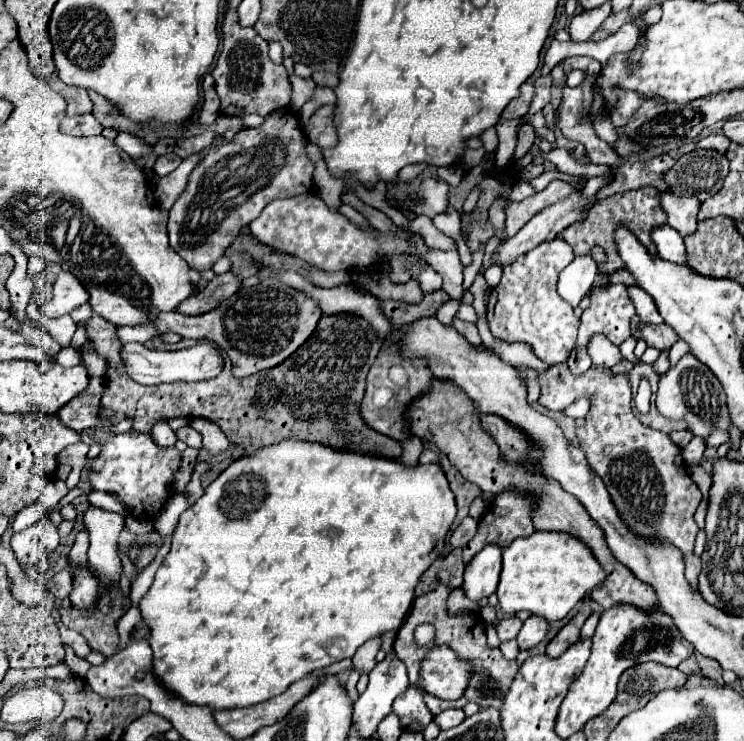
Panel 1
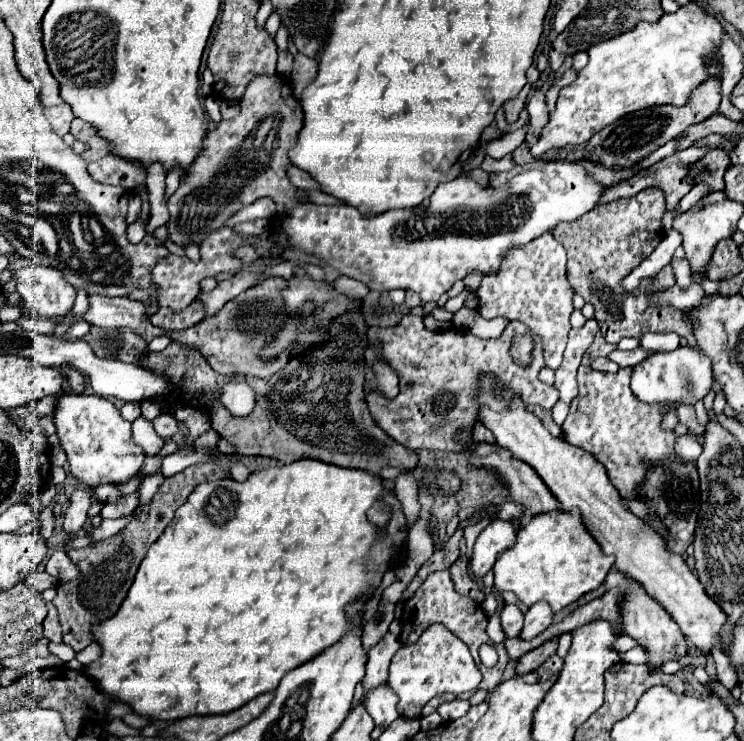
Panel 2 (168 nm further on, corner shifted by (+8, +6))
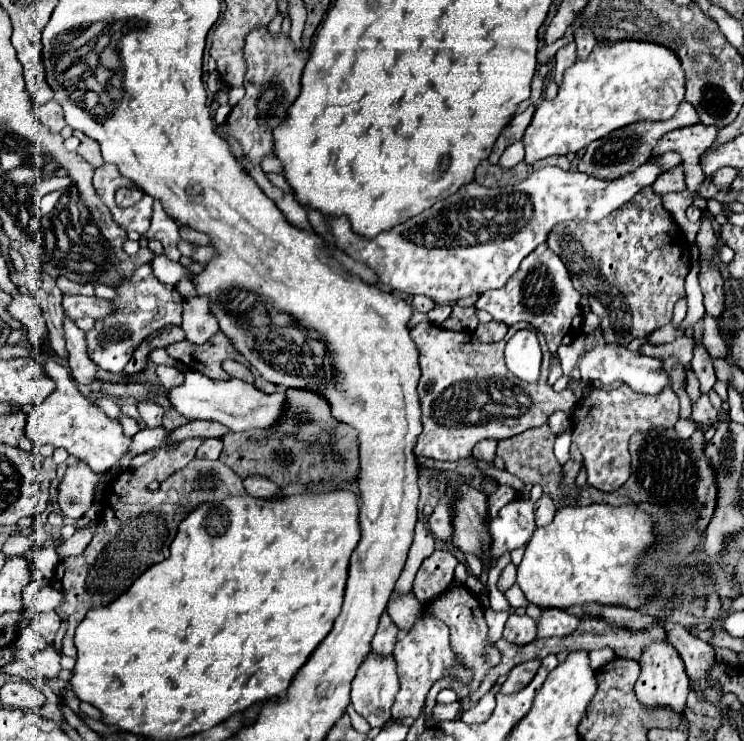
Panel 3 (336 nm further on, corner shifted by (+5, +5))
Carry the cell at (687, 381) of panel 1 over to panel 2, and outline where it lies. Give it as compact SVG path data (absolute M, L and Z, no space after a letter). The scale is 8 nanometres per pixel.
M688 346L676 348L672 352L656 352L648 356L646 360L642 360L638 366L634 366L630 388L632 388L632 394L640 402L646 402L646 404L682 402L682 404L694 406L712 388L712 366L710 366L708 356Z

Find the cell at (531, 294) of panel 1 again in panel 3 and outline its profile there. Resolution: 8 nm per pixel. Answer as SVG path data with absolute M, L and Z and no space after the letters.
M543 243L523 259L521 267L507 281L507 285L483 293L475 307L489 311L493 321L501 321L505 325L513 325L513 321L531 323L545 335L549 351L557 353L559 345L575 339L575 335L581 331L583 311L579 307L579 299L581 295L573 289L563 261L559 261L559 255L547 249L547 243Z

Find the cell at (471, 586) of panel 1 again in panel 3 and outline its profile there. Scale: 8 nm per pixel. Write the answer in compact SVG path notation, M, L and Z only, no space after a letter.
M511 501L505 505L499 515L491 521L491 557L499 559L503 553L511 553L527 545L535 531L533 521L533 503L531 501Z

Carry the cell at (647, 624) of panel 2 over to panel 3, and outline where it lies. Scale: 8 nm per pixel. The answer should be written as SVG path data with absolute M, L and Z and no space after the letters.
M665 637L663 641L651 641L651 645L647 645L647 649L641 653L639 665L641 665L641 675L635 685L635 693L637 693L639 701L647 707L667 705L667 707L683 713L691 679L687 677L685 663L683 663L679 651L669 643L669 639Z

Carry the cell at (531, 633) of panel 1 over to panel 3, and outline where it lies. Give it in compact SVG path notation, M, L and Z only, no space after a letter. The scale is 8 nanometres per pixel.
M549 607L543 609L539 619L537 619L537 637L545 639L545 637L565 637L569 633L573 633L573 629L577 629L579 619L569 615L563 609L557 607Z

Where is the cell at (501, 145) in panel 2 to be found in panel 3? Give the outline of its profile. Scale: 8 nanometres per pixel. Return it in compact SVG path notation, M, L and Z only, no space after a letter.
M517 141L517 143L509 145L509 147L505 147L505 151L503 151L501 159L499 159L499 167L511 169L511 167L515 167L519 161L523 161L523 155L525 155L525 151L523 151L523 143Z

